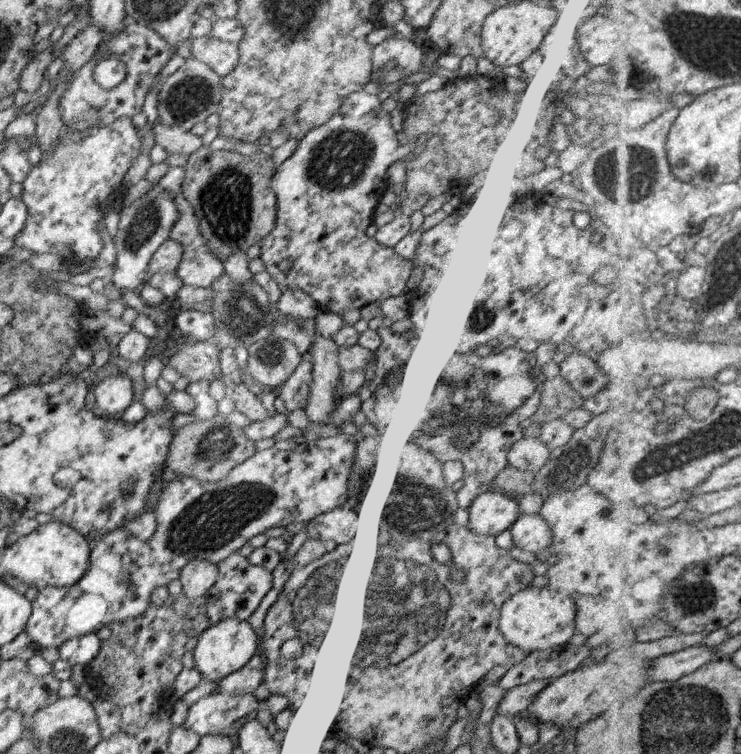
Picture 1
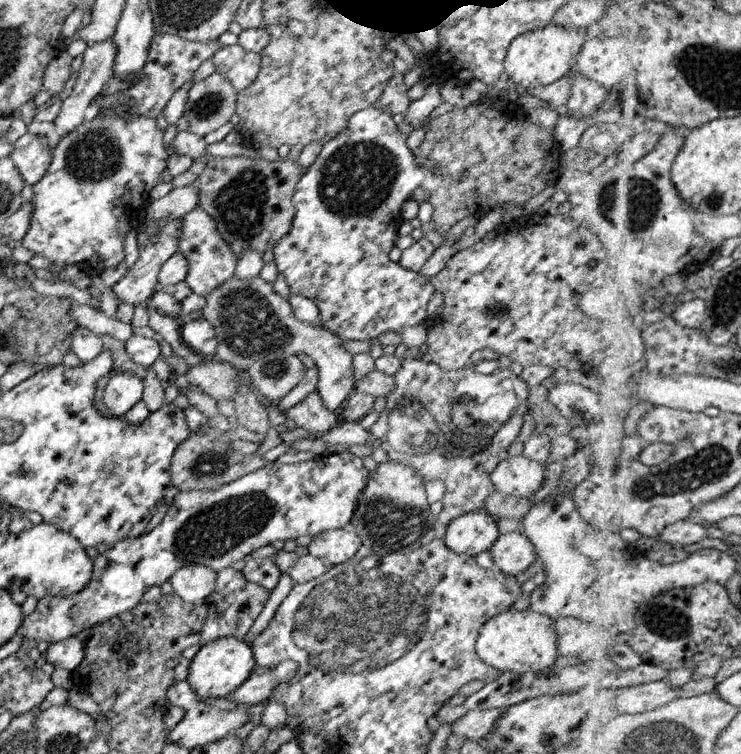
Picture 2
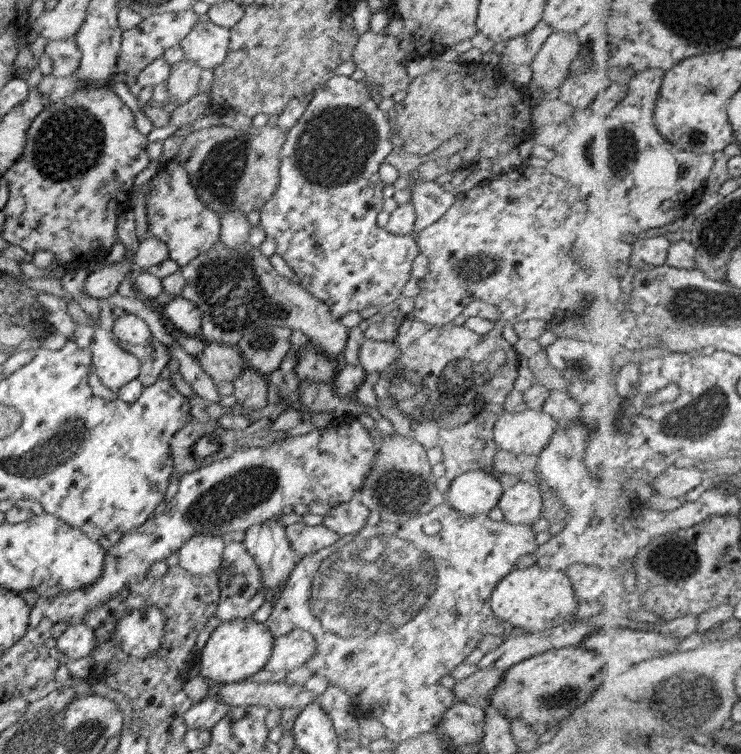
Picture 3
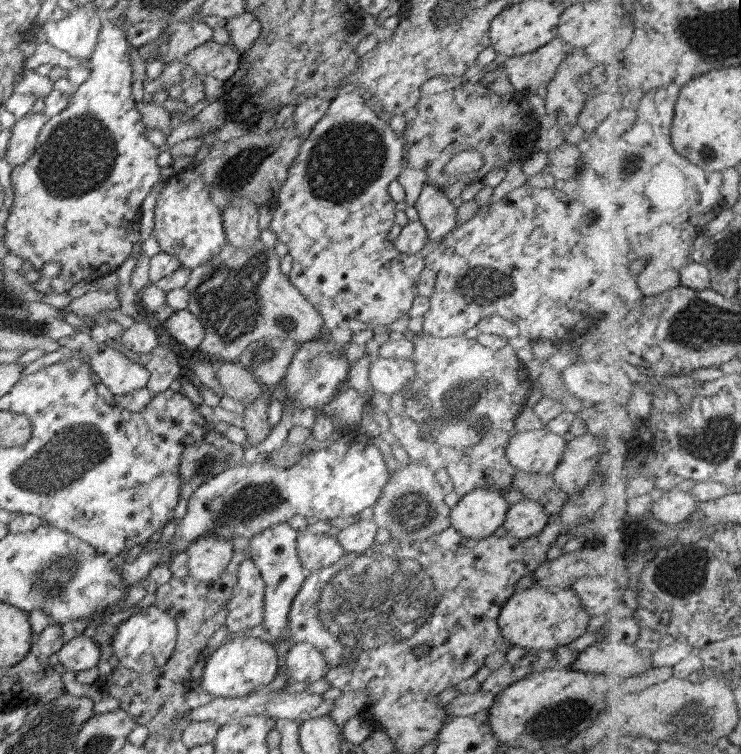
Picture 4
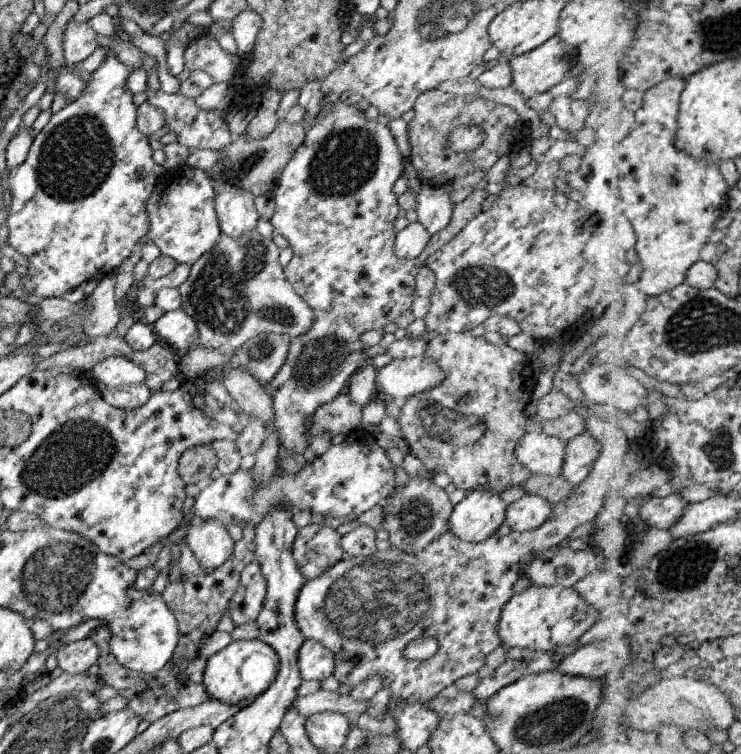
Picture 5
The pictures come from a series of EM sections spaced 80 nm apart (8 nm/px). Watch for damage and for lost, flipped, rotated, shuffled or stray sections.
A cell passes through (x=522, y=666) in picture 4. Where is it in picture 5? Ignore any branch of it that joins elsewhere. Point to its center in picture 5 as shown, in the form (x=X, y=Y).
(x=519, y=663)

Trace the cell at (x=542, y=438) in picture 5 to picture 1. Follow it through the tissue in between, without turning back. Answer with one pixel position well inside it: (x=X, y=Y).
(x=527, y=455)

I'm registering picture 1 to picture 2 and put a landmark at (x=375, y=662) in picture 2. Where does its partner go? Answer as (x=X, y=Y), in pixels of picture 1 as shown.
(x=405, y=649)

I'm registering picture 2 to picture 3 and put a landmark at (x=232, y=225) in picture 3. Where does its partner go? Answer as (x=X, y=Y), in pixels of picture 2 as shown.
(x=249, y=249)

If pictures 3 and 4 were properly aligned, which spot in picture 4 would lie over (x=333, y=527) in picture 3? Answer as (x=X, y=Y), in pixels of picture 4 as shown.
(x=338, y=543)

